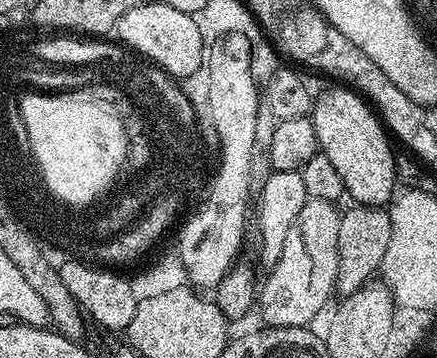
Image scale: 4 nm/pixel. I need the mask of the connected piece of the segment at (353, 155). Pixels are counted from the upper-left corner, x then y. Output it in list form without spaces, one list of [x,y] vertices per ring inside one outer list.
[[[332,85],[329,91],[315,96],[310,107],[314,133],[320,142],[319,150],[330,162],[344,182],[344,190],[353,195],[357,204],[381,207],[391,204],[398,191],[395,173],[397,152],[388,144],[389,132],[378,118],[377,112],[355,90],[344,85]]]

